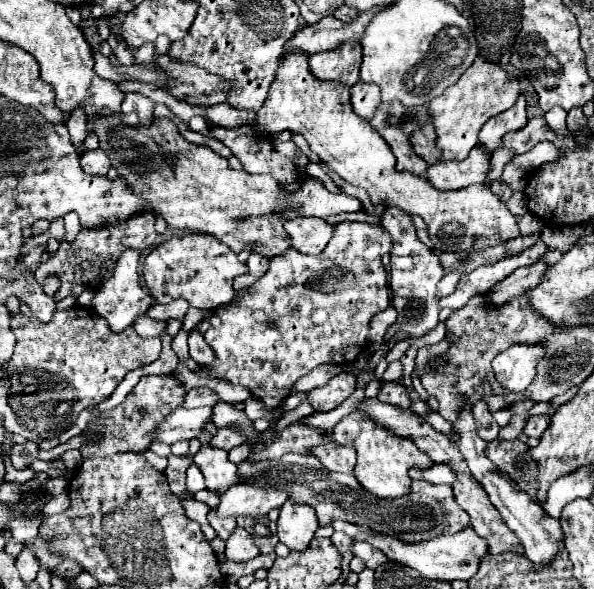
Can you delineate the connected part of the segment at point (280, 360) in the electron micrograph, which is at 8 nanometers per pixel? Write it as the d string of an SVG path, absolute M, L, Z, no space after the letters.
M339 223L337 229L335 229L335 235L331 237L329 245L325 247L325 251L321 251L319 255L299 255L299 251L295 251L295 247L289 247L285 253L277 255L271 259L271 265L269 265L269 271L257 281L253 283L243 299L235 305L223 305L221 309L217 309L217 315L223 319L223 325L219 329L209 329L205 333L205 341L211 345L211 349L215 351L215 361L209 365L213 369L213 377L217 379L229 379L233 385L243 385L251 391L253 397L261 399L267 407L281 407L281 403L285 401L285 397L293 391L295 383L299 381L299 377L307 375L309 371L313 371L315 367L323 365L323 363L335 363L335 365L343 365L345 361L351 363L355 361L361 351L365 349L367 345L367 335L369 335L369 329L371 329L371 319L381 313L383 309L389 307L389 289L387 289L387 271L381 263L381 257L385 253L391 251L391 235L387 235L387 231L383 231L383 227L379 225L371 225L371 223Z

